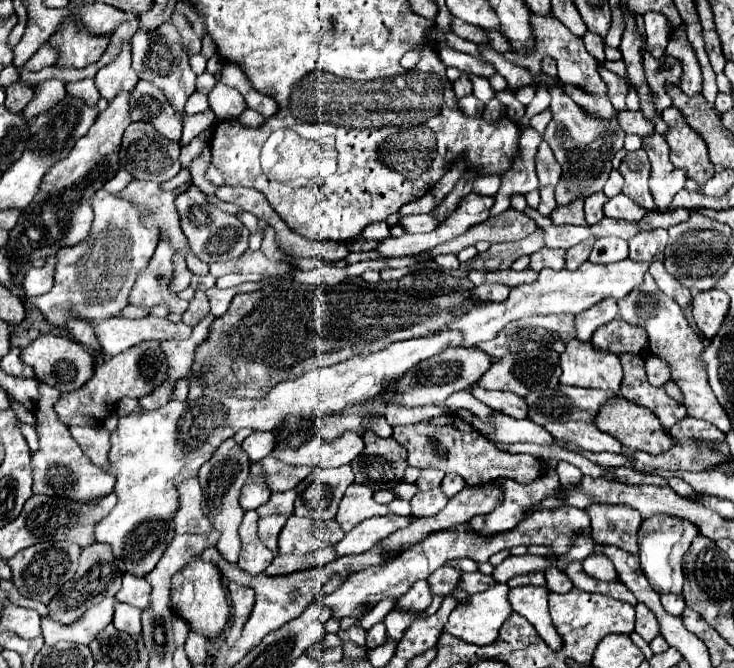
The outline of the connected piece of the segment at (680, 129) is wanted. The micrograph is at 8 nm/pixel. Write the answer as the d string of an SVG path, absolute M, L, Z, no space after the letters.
M675 106L663 110L663 118L669 124L669 132L665 136L671 146L671 162L687 170L687 176L699 184L713 178L715 170L709 162L709 150L705 140L685 122L685 116Z

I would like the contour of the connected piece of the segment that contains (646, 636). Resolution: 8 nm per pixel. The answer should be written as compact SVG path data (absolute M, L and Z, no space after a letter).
M637 604L635 610L637 610L635 632L637 632L643 640L651 642L655 636L659 636L659 622L657 622L655 614L653 614L645 604Z

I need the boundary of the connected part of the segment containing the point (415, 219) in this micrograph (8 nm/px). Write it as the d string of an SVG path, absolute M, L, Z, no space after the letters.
M409 214L403 216L399 226L407 232L407 234L415 234L415 232L431 232L439 226L439 222L435 218L431 218L429 214Z

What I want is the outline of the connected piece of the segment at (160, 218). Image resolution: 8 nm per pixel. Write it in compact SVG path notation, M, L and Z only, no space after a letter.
M131 180L125 186L125 190L121 190L117 196L125 198L131 204L135 204L137 208L141 208L145 226L151 226L157 230L167 230L173 250L187 246L187 238L179 228L179 216L177 216L175 204L173 204L177 198L177 190L163 190L161 184L157 184L157 182Z

